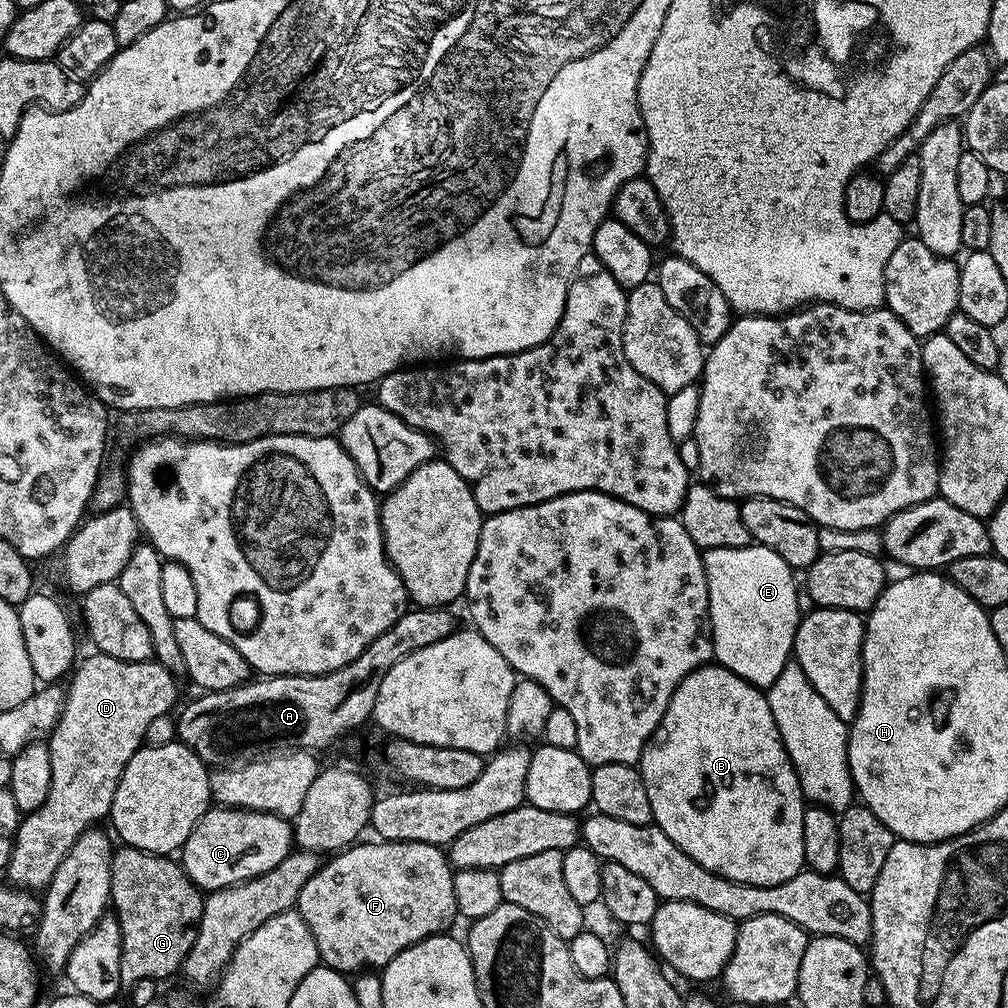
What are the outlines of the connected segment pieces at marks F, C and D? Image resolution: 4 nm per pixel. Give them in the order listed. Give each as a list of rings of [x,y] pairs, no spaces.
[[[380,840],[375,842],[376,844],[362,843],[356,842],[341,851],[337,851],[331,858],[325,859],[321,863],[320,869],[310,878],[310,882],[306,882],[306,886],[302,886],[298,905],[300,916],[306,922],[306,926],[310,926],[310,934],[314,934],[314,942],[318,946],[318,954],[323,967],[333,968],[345,974],[356,974],[361,970],[382,970],[393,958],[402,954],[402,950],[422,942],[428,936],[447,933],[451,929],[448,927],[455,920],[458,920],[456,903],[454,902],[454,869],[448,860],[447,851],[441,845],[427,844],[426,842],[402,842],[401,840]]]
[[[209,807],[186,838],[178,860],[196,887],[205,893],[245,884],[266,870],[274,870],[293,851],[293,821],[269,812],[249,812],[246,808]]]
[[[105,652],[91,655],[85,660],[83,657],[75,665],[66,684],[60,720],[46,740],[50,750],[52,771],[50,794],[46,794],[46,802],[39,810],[29,812],[21,819],[20,827],[14,833],[6,875],[9,876],[7,879],[21,890],[47,888],[50,878],[54,878],[54,870],[58,870],[62,858],[66,858],[70,846],[78,842],[78,838],[87,828],[99,825],[100,819],[103,816],[105,819],[111,813],[114,794],[126,770],[126,762],[130,762],[130,758],[134,758],[134,754],[144,744],[144,735],[146,729],[150,727],[150,722],[154,722],[154,718],[169,715],[173,711],[171,708],[177,707],[177,677],[173,676],[170,670],[166,670],[166,666],[159,664],[155,658],[142,662],[126,662],[118,658],[110,658]]]

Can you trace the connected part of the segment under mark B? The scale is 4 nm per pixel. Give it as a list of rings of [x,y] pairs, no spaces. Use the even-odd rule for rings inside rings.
[[[713,662],[704,664],[686,678],[682,678],[682,682],[670,698],[670,706],[666,710],[663,722],[656,727],[656,733],[648,739],[642,750],[638,767],[642,782],[646,786],[646,798],[650,798],[650,810],[655,827],[664,831],[666,838],[670,838],[674,846],[690,854],[690,858],[694,858],[698,866],[706,866],[706,870],[722,878],[730,878],[734,882],[742,882],[750,886],[778,886],[778,882],[786,882],[789,878],[794,878],[794,874],[798,874],[805,867],[802,850],[802,818],[806,801],[800,789],[798,774],[786,754],[784,743],[778,734],[778,726],[774,722],[774,714],[770,714],[767,695],[750,682],[738,678],[738,674]]]

